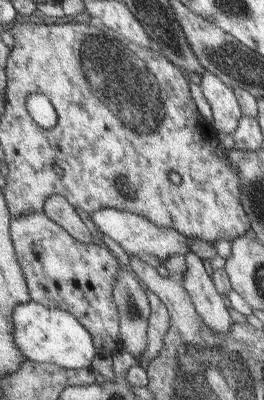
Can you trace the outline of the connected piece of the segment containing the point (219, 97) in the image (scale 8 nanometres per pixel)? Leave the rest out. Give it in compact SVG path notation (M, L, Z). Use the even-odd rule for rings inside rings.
M203 70L198 84L212 116L212 128L230 134L237 128L241 111L232 88L225 86L219 77Z

